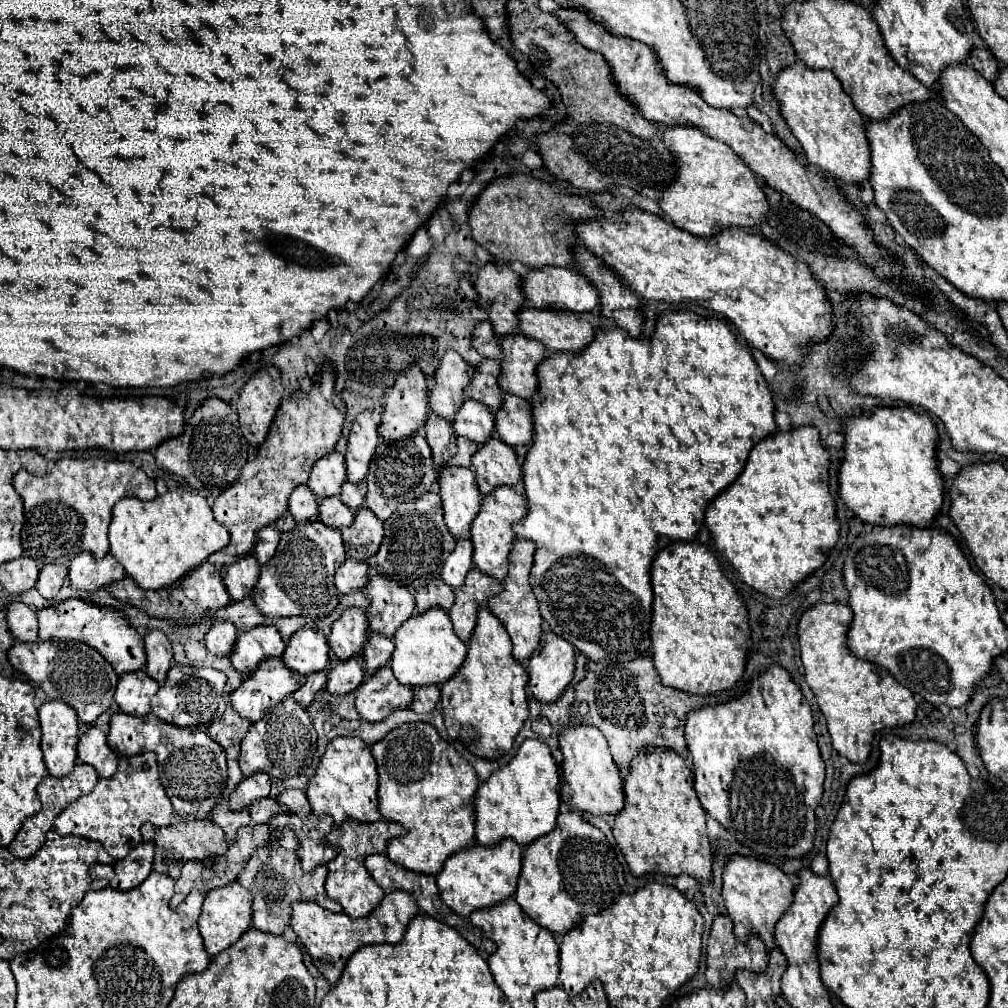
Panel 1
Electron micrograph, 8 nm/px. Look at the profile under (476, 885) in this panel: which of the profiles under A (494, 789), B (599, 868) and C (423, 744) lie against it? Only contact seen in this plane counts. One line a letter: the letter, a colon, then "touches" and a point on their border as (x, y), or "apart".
A: touches (499, 842)
B: touches (520, 871)
C: touches (452, 854)

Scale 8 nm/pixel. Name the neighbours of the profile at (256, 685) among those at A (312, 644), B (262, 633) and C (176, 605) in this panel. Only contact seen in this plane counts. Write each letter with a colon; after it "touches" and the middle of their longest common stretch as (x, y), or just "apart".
A: touches (290, 668)
B: touches (260, 662)
C: apart

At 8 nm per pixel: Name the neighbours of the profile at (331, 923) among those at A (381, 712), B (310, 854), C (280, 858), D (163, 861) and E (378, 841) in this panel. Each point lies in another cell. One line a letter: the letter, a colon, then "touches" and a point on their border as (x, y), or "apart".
A: apart
B: apart
C: touches (315, 902)
D: apart
E: touches (365, 915)

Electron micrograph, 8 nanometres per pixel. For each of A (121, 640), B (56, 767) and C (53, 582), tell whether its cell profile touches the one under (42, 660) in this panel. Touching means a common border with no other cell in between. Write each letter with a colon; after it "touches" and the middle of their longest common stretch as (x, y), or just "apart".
A: touches (88, 645)
B: touches (69, 704)
C: apart

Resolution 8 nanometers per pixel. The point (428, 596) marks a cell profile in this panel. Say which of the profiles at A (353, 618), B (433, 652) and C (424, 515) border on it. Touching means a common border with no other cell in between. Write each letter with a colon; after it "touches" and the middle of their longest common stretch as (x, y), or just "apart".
A: apart
B: touches (432, 607)
C: touches (426, 584)

